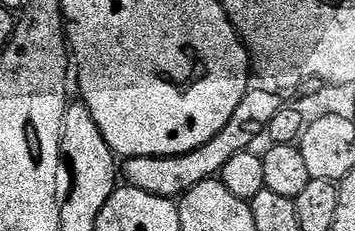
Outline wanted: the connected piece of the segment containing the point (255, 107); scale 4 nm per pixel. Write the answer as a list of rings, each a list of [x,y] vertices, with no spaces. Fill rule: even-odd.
[[[250,88],[243,101],[239,103],[230,121],[207,143],[191,153],[169,155],[167,158],[137,157],[122,162],[122,180],[133,188],[143,189],[152,195],[165,198],[178,198],[205,179],[214,178],[220,174],[223,165],[227,165],[235,154],[250,150],[259,136],[266,132],[267,126],[279,109],[284,107],[282,95],[269,89]]]

